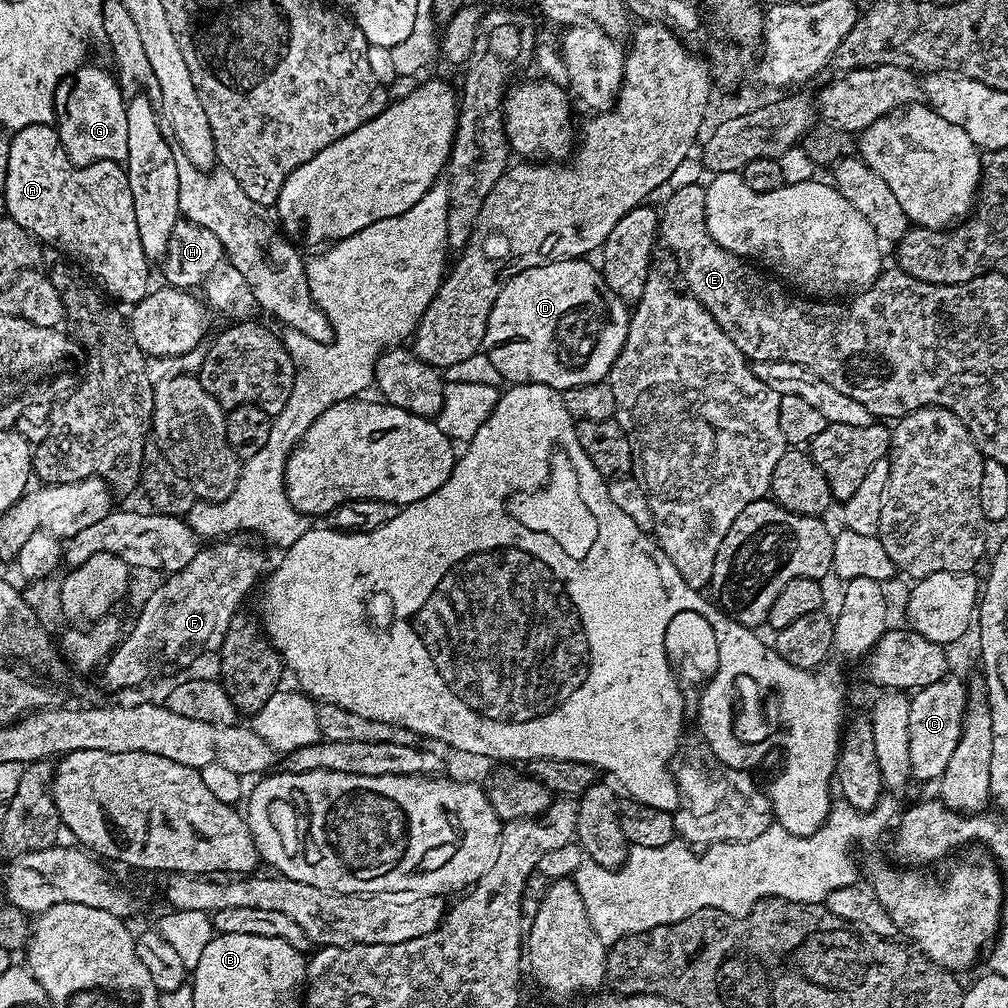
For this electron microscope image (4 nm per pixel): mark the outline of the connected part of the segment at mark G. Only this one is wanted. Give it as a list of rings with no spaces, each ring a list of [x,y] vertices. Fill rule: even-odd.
[[[88,62],[77,68],[71,77],[72,89],[68,92],[64,113],[61,116],[59,113],[58,131],[66,154],[77,166],[103,160],[124,162],[128,159],[126,96],[117,77],[111,71],[109,72],[104,68],[95,68],[91,62]]]

